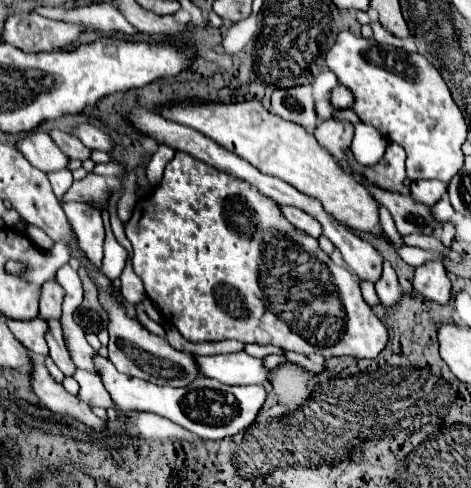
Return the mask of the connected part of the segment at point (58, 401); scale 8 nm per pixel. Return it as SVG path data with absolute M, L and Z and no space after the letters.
M33 358L33 390L39 396L41 404L45 404L51 412L61 414L61 416L71 416L75 420L79 420L81 424L85 424L91 430L103 432L107 428L107 422L97 418L91 408L87 408L83 402L79 402L77 396L69 394L61 384L57 384L51 374L47 372L45 364L41 358Z

